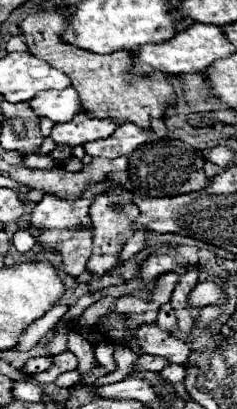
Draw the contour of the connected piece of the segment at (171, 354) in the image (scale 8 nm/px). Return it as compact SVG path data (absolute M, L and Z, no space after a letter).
M155 324L141 326L137 338L139 338L141 350L145 354L163 356L163 358L167 358L169 362L175 362L175 364L185 364L189 354L191 354L191 348L183 340L163 332Z

